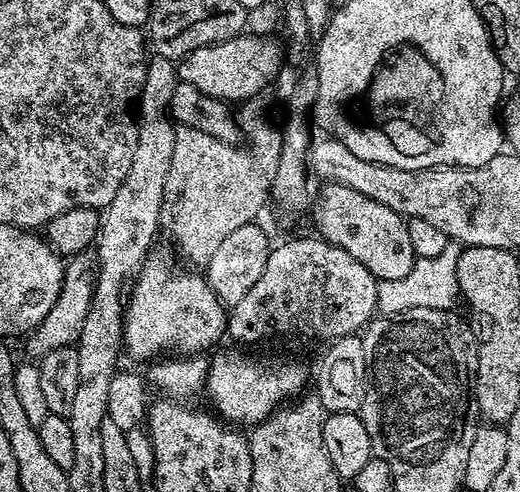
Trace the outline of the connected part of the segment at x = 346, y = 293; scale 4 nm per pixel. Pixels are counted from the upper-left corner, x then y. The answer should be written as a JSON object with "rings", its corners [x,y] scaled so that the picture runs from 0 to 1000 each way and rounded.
{"rings":[[[610,478],[573,480],[567,488],[529,494],[508,539],[508,557],[462,614],[454,614],[438,634],[438,683],[465,699],[488,699],[494,691],[519,691],[525,683],[567,683],[573,691],[627,691],[640,695],[694,677],[713,650],[721,648],[727,622],[727,569],[708,549],[692,541],[669,508],[638,500]]]}

